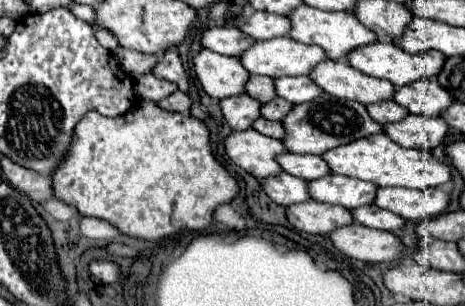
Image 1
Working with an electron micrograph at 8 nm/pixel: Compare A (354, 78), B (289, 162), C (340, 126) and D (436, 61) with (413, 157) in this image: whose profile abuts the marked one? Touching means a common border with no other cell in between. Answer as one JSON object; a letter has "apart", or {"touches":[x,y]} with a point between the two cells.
{"A":"apart","B":{"touches":[327,162]},"C":{"touches":[352,141]},"D":"apart"}

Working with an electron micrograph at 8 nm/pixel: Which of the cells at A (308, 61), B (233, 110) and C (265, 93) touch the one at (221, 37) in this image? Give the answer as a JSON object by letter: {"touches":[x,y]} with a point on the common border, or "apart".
{"A":{"touches":[247,49]},"B":"apart","C":"apart"}

